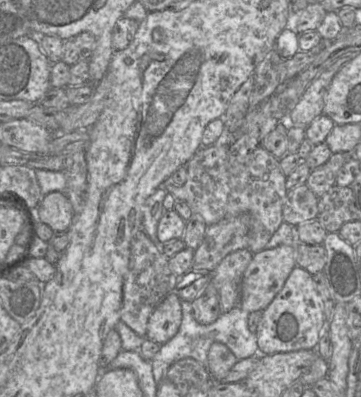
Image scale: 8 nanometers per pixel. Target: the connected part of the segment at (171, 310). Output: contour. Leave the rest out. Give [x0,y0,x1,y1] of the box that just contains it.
[146,293,181,345]

